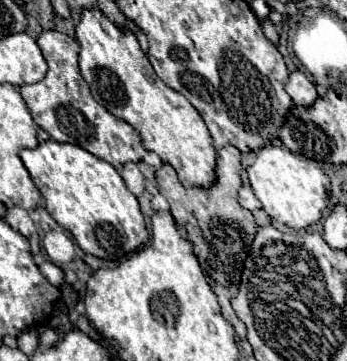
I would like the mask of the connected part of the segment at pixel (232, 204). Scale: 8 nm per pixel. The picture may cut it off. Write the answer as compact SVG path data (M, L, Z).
M223 147L219 149L219 161L217 161L217 181L209 189L193 189L183 187L177 181L177 173L171 165L163 165L157 169L157 185L161 195L167 199L171 207L171 215L177 225L185 227L187 239L193 245L193 253L201 265L201 269L209 275L207 281L215 295L219 297L221 313L223 317L235 327L235 333L239 339L245 339L245 323L235 315L231 307L231 299L221 297L233 297L239 289L239 279L243 271L243 261L247 259L249 247L255 239L257 225L253 221L251 211L241 207L237 203L237 191L241 187L241 153L235 147Z

